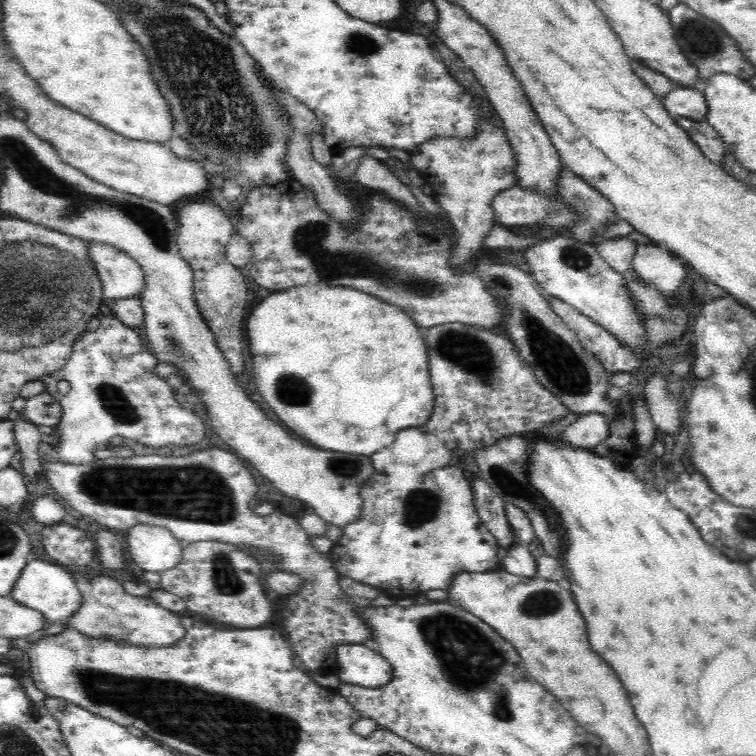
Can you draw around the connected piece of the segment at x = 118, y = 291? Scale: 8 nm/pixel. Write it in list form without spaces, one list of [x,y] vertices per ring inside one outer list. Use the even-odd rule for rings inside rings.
[[[86,240],[86,243],[106,300],[140,294],[145,283],[144,272],[129,254],[100,241]]]

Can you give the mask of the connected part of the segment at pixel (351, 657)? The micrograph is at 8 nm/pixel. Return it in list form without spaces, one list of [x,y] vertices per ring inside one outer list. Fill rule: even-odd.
[[[340,644],[336,646],[334,673],[345,684],[381,689],[392,680],[393,668],[388,659],[365,644]]]

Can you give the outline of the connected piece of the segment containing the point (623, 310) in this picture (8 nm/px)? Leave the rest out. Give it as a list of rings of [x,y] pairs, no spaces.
[[[550,236],[524,252],[529,273],[545,294],[562,299],[605,329],[609,329],[628,346],[644,344],[645,336],[637,326],[633,303],[625,298],[625,279],[613,270],[595,249],[595,244],[564,236]]]

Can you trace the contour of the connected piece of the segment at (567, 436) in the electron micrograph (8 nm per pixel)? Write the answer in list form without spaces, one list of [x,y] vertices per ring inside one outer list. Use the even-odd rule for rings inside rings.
[[[580,414],[561,434],[561,442],[572,448],[594,448],[609,435],[609,424],[604,414]]]

